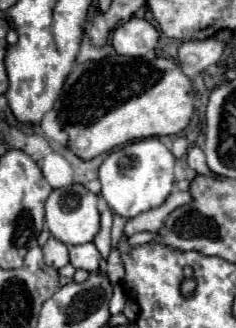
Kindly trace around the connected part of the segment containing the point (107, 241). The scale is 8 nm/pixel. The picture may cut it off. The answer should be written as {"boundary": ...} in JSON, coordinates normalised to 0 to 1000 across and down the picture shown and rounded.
{"boundary":[[[441,646],[424,659],[424,704],[394,738],[419,762],[428,784],[449,793],[470,768],[470,692],[479,655],[470,646]]]}

